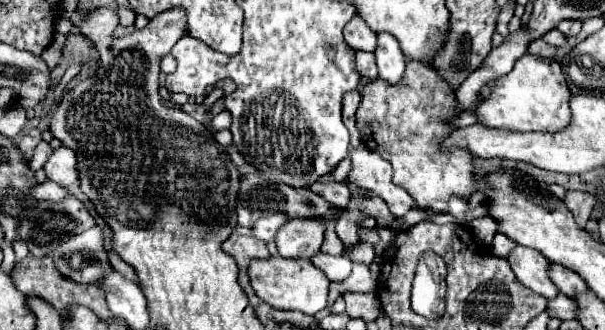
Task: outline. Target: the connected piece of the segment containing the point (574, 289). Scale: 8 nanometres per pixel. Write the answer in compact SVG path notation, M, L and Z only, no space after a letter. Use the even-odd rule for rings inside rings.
M555 263L551 267L551 271L549 271L549 277L559 287L559 291L563 291L569 297L575 297L579 293L587 293L589 291L587 283L579 275L575 275L573 271L567 271L565 267L559 267Z

